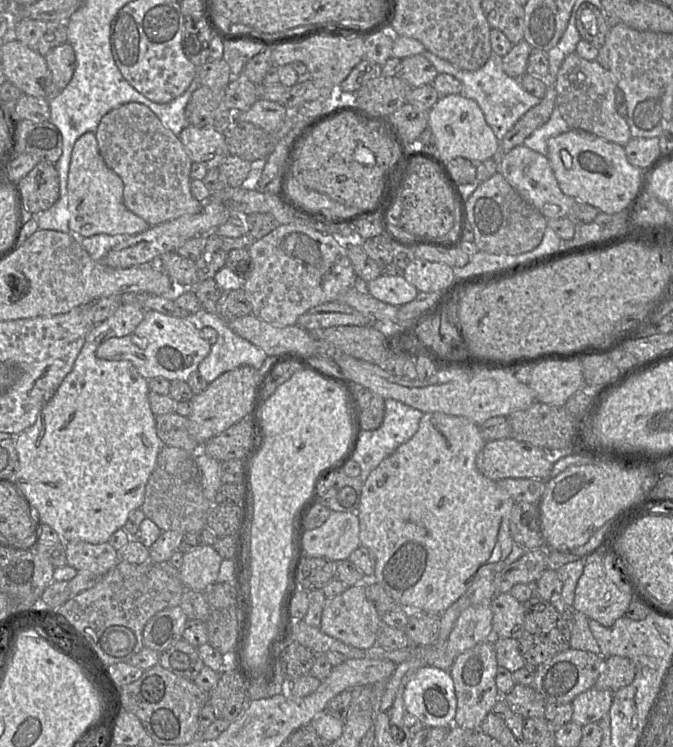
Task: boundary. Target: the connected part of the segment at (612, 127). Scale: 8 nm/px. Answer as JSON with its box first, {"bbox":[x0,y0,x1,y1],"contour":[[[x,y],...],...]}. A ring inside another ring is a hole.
{"bbox":[554,52,631,146],"contour":[[[576,52],[569,54],[554,79],[554,87],[556,106],[570,129],[583,130],[621,146],[631,139],[626,118],[619,115],[616,109],[617,81],[596,60],[585,60]]]}

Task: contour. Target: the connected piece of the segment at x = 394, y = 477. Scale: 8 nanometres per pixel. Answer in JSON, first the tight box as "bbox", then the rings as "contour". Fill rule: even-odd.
{"bbox":[357,412,515,615],"contour":[[[427,412],[423,414],[419,423],[419,428],[417,432],[415,433],[415,435],[409,441],[401,444],[391,455],[383,459],[380,462],[380,464],[374,470],[371,471],[367,480],[363,483],[362,493],[360,496],[360,504],[357,510],[357,516],[359,518],[359,523],[360,523],[360,532],[359,532],[360,545],[367,548],[369,551],[371,551],[375,557],[374,575],[373,575],[372,580],[367,580],[367,581],[375,581],[380,586],[382,586],[386,590],[386,592],[396,601],[396,603],[402,609],[408,612],[426,612],[428,614],[441,615],[454,602],[456,602],[475,581],[477,581],[479,578],[481,578],[482,576],[486,574],[493,574],[500,566],[502,566],[504,564],[505,559],[507,558],[507,556],[510,554],[512,550],[514,541],[511,537],[511,533],[509,529],[509,520],[510,520],[510,514],[515,502],[511,498],[511,496],[508,494],[508,492],[502,489],[496,481],[493,481],[485,477],[483,474],[481,474],[476,466],[476,457],[479,454],[479,452],[483,449],[486,442],[487,441],[482,437],[480,433],[479,426],[473,421],[469,420],[468,418],[462,417],[462,416],[448,415],[442,412]]]}

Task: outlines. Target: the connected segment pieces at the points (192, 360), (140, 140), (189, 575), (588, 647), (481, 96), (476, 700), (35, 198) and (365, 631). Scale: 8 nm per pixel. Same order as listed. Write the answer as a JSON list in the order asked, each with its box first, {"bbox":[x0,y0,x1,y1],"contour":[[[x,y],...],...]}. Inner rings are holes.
[{"bbox":[98,310,211,382],"contour":[[[145,310],[144,318],[136,329],[123,337],[112,337],[99,345],[98,358],[128,360],[145,379],[163,377],[169,381],[187,382],[188,377],[209,354],[211,345],[201,336],[193,321]]]},{"bbox":[94,102,202,226],"contour":[[[128,102],[112,109],[101,118],[94,134],[99,152],[106,165],[123,181],[125,206],[150,226],[162,224],[182,215],[197,214],[201,211],[202,202],[197,201],[190,191],[192,160],[179,136],[166,128],[146,105]]]},{"bbox":[178,545,222,592],"contour":[[[199,545],[183,554],[178,578],[185,589],[204,592],[217,581],[222,557],[210,545]]]},{"bbox":[550,595,600,654],"contour":[[[561,595],[560,598],[550,600],[550,602],[557,608],[570,627],[570,647],[600,654],[600,647],[589,627],[589,619],[577,611],[573,605],[566,604],[561,599]]]},{"bbox":[424,50,540,141],"contour":[[[429,50],[424,55],[437,69],[438,73],[448,73],[462,83],[461,94],[475,100],[480,106],[486,122],[492,128],[495,136],[501,141],[514,124],[532,107],[538,105],[540,100],[527,92],[520,80],[508,76],[502,68],[502,57],[493,53],[486,63],[478,70],[462,70],[445,59],[440,58]]]},{"bbox":[449,639,502,730],"contour":[[[492,639],[477,644],[454,659],[449,670],[457,698],[454,726],[468,730],[479,730],[486,715],[502,698],[495,682],[497,668]]]},{"bbox":[17,161,60,215],"contour":[[[39,161],[17,184],[23,208],[37,215],[49,209],[59,198],[60,183],[54,164]]]},{"bbox":[320,583,382,649],"contour":[[[365,583],[348,587],[342,594],[326,598],[322,610],[320,630],[346,645],[358,649],[369,649],[377,645],[379,630],[382,628],[381,615],[366,598]]]}]

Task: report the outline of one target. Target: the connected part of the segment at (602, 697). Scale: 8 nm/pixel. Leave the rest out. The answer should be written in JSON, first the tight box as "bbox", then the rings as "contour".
{"bbox":[572,687,613,726],"contour":[[[592,687],[572,701],[572,720],[580,726],[599,722],[607,715],[613,700],[613,691]]]}

